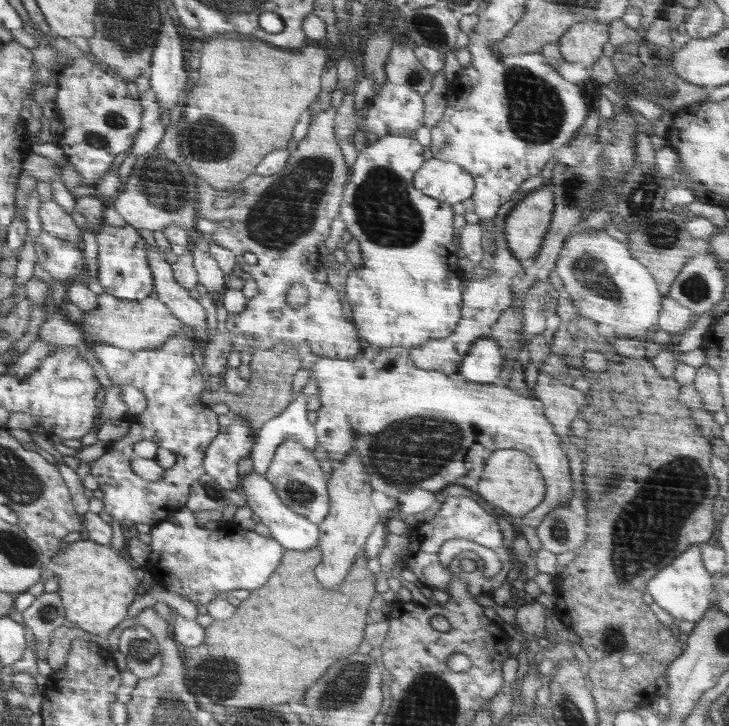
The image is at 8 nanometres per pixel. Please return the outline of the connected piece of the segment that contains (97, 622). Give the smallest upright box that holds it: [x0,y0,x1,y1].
[43,538,140,636]

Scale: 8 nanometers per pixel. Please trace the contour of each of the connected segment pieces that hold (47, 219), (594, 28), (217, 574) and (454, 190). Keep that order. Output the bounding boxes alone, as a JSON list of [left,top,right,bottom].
[[40,201,83,243],[556,17,610,66],[145,506,284,606],[413,159,476,205]]

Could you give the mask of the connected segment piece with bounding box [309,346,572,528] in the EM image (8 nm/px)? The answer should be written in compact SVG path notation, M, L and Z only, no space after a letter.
M370 346L368 349L361 349L361 351L352 359L340 360L338 358L320 358L316 364L312 365L310 370L310 380L314 379L317 386L317 397L320 399L320 408L316 411L317 420L314 422L313 427L318 437L319 446L331 456L330 459L334 460L335 464L341 463L347 457L350 451L356 451L361 454L361 461L365 464L367 473L370 474L370 484L374 490L384 492L388 498L396 502L400 492L410 490L417 484L422 490L430 490L430 492L442 492L444 486L452 484L456 478L460 478L468 474L472 468L477 466L484 466L486 461L489 460L488 456L492 456L498 450L515 449L524 451L529 454L534 462L540 467L541 473L545 477L545 482L548 484L548 492L545 494L544 500L536 509L528 514L518 518L519 524L526 524L536 528L545 520L547 514L553 512L556 506L568 502L572 498L572 478L570 478L570 468L568 468L568 460L560 448L560 440L554 434L552 423L544 418L542 414L543 405L538 399L530 400L529 397L520 396L520 393L512 392L510 388L504 388L501 383L474 383L465 381L462 385L456 385L452 378L444 376L438 370L426 371L421 370L420 367L414 365L413 356L410 356L409 349L404 347L374 347Z

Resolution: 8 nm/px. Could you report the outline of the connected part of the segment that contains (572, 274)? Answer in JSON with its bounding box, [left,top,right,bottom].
[554,231,664,341]

